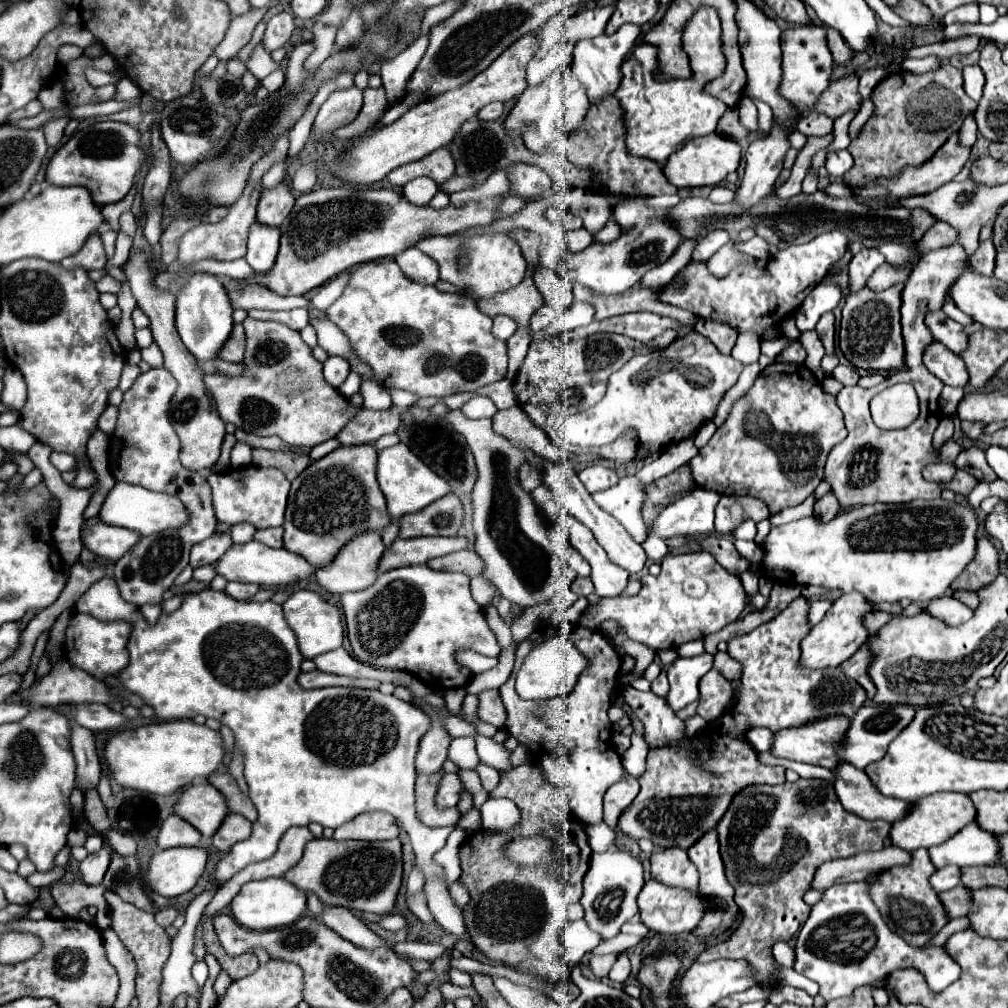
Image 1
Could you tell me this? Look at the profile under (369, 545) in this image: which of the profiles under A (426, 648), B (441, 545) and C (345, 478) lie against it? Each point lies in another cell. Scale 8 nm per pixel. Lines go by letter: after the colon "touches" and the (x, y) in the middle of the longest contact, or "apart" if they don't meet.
A: touches (362, 589)
B: touches (380, 560)
C: touches (347, 543)

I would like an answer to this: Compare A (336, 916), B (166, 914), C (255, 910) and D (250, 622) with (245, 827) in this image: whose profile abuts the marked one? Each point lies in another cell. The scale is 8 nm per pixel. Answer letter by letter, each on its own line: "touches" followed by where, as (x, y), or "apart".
A: apart
B: apart
C: apart
D: touches (242, 840)

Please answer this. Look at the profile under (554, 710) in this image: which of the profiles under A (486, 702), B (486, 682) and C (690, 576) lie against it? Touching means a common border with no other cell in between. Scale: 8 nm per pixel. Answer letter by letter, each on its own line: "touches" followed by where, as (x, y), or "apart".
A: touches (504, 707)
B: touches (505, 681)
C: touches (591, 629)

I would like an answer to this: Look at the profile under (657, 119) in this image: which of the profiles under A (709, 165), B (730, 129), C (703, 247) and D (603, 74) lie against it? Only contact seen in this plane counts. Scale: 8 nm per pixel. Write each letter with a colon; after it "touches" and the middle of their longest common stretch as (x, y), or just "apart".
A: touches (686, 143)
B: touches (719, 119)
C: apart
D: touches (622, 64)

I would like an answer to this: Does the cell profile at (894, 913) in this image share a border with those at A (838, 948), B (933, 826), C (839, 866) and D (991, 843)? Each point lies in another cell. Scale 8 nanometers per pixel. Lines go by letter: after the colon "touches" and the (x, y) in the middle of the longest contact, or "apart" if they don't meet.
A: touches (886, 922)
B: touches (920, 847)
C: touches (892, 867)
D: touches (930, 860)

